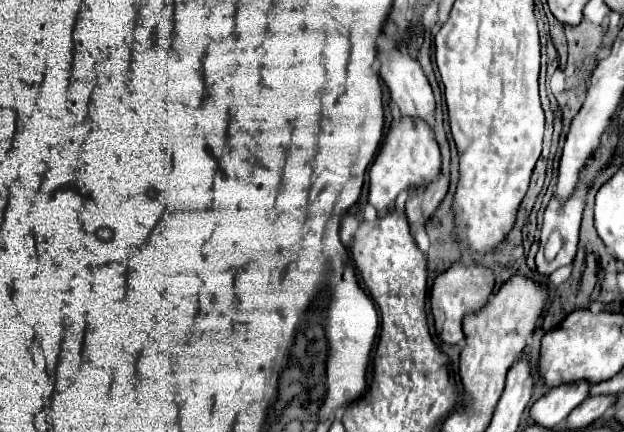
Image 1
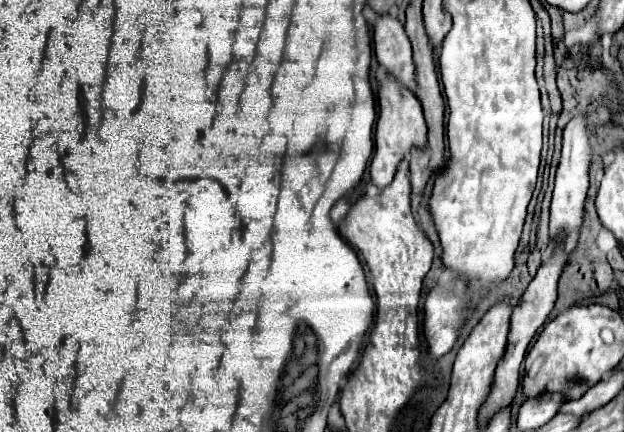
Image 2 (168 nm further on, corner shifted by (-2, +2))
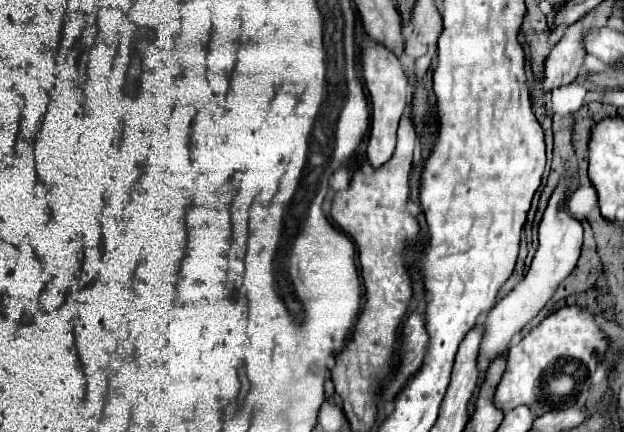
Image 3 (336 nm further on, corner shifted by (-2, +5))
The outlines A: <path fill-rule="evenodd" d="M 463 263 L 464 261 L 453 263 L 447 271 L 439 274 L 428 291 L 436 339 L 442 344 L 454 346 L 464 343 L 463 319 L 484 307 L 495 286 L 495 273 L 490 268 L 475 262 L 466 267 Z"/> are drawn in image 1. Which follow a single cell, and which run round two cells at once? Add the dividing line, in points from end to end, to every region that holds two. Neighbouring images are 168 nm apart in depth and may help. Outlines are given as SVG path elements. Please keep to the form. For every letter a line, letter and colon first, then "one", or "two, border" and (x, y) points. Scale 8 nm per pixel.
A: one

